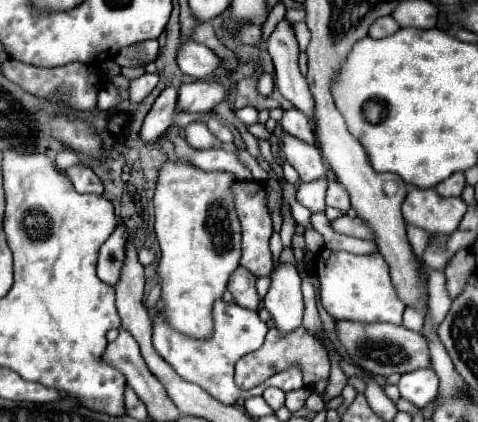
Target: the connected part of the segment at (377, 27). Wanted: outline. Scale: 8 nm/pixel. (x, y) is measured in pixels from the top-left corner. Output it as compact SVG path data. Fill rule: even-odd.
M387 16L387 18L377 20L377 22L371 26L369 36L373 36L373 38L383 38L383 36L389 36L389 34L397 32L399 28L401 28L401 26L399 26L391 16Z

